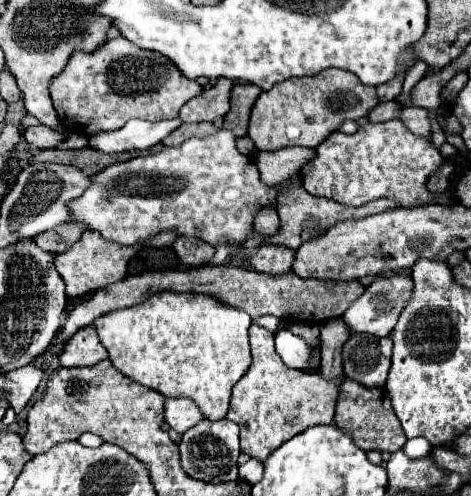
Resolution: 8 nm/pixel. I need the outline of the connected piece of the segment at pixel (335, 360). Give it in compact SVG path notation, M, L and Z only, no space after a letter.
M330 318L320 324L320 340L322 340L322 366L320 374L324 378L336 378L342 374L342 348L350 338L350 328L342 318Z

